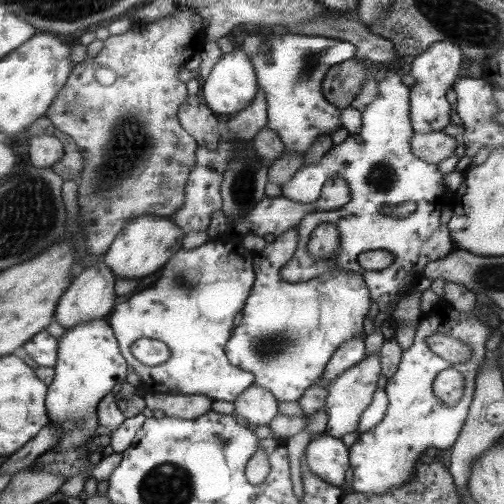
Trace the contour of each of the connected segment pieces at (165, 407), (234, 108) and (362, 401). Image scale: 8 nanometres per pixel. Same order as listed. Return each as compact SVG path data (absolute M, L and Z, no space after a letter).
M147 392L143 398L150 410L163 410L164 415L168 417L194 420L212 411L213 399L204 393L172 395Z
M234 48L230 53L222 53L208 78L205 79L204 85L200 87L200 96L214 113L237 114L253 104L259 90L260 83L257 81L256 68L253 66L252 59L244 49Z
M372 353L364 357L352 369L340 374L333 382L329 382L326 390L330 390L330 396L326 397L324 412L328 414L328 422L324 433L333 435L334 438L342 438L344 434L356 432L360 428L361 416L373 402L374 393L378 389L378 380L381 375L381 354Z

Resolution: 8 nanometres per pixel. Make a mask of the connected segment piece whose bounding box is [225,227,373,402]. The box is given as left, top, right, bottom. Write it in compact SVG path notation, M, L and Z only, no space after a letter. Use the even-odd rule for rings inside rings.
M297 227L280 234L272 244L256 253L253 267L256 268L256 281L246 302L245 309L239 315L233 327L233 336L225 346L225 353L234 366L242 371L255 375L254 384L268 389L278 401L299 401L318 378L325 373L330 358L346 341L362 334L362 324L370 310L373 298L368 294L366 282L360 274L343 271L340 268L326 272L306 283L289 284L280 279L280 270L297 253L297 243L300 237Z

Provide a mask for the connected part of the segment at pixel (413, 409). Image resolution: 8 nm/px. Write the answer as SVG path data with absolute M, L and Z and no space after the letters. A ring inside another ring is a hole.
M444 302L436 307L430 316L420 319L418 330L412 346L402 352L398 371L388 380L385 390L389 394L389 408L385 417L368 432L358 433L358 437L350 446L350 466L352 468L352 490L354 493L386 493L410 481L418 470L418 462L426 452L426 448L444 450L457 442L464 420L474 396L474 378L479 374L480 363L486 354L486 338L490 334L488 325L482 326L474 313L459 312ZM434 333L454 335L464 341L472 349L470 360L464 363L440 361L429 346L429 338ZM454 368L465 379L465 395L454 403L446 405L434 394L434 380L442 370Z

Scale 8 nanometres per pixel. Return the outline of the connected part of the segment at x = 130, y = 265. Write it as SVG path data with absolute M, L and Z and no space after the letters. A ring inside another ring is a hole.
M144 214L126 224L109 251L102 256L102 260L117 278L144 278L164 269L173 255L183 249L185 236L185 231L173 219L167 216Z

